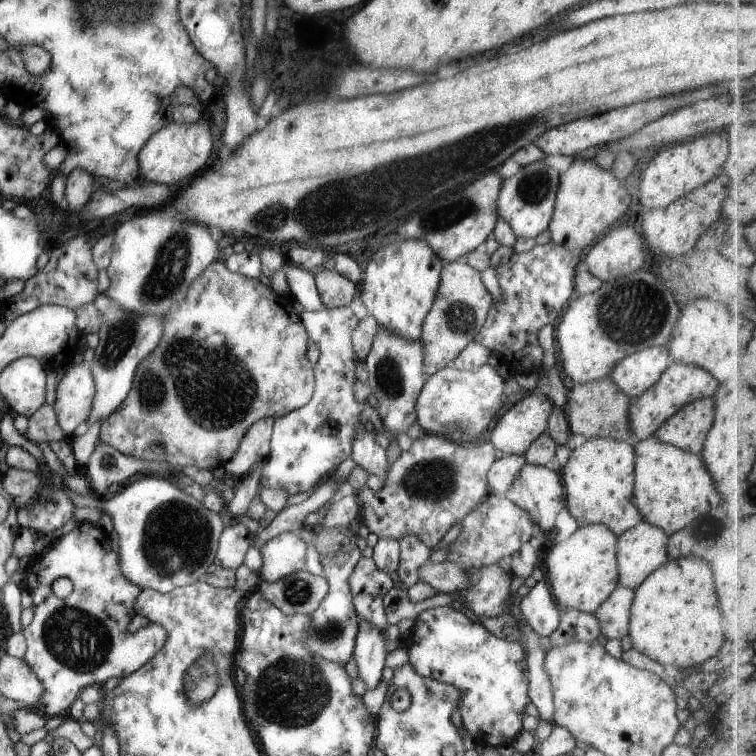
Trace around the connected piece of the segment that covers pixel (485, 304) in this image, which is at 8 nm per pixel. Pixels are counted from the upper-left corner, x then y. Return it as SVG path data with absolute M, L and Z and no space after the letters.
M458 261L450 262L441 270L440 284L419 338L424 351L423 371L428 376L450 366L484 326L493 299L480 279L480 273L470 264Z

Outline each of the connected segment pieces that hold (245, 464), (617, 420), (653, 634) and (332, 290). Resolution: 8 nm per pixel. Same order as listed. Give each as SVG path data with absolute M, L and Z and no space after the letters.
M264 417L244 433L235 455L225 464L230 476L239 481L251 471L254 463L266 460L274 425L275 419Z
M610 377L574 383L566 404L567 419L572 435L582 434L587 439L602 437L631 442L633 438L629 425L631 399Z
M694 554L668 559L635 590L629 616L634 650L670 671L689 673L712 658L726 640L710 564Z
M324 269L315 276L322 302L328 308L345 307L358 295L360 287L334 269Z

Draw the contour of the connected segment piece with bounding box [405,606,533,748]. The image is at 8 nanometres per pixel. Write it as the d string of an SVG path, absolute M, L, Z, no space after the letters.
M438 606L420 612L414 620L415 630L406 641L410 664L422 676L438 682L445 680L460 691L459 710L463 728L478 746L512 745L522 730L522 718L533 711L528 694L528 675L524 647L518 641L497 638L482 625L472 621L455 606Z

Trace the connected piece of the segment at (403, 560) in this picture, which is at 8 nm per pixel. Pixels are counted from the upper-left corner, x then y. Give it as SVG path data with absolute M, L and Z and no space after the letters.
M404 535L399 539L396 547L400 559L397 568L400 581L397 586L406 590L421 580L419 568L429 560L431 548L410 535Z

